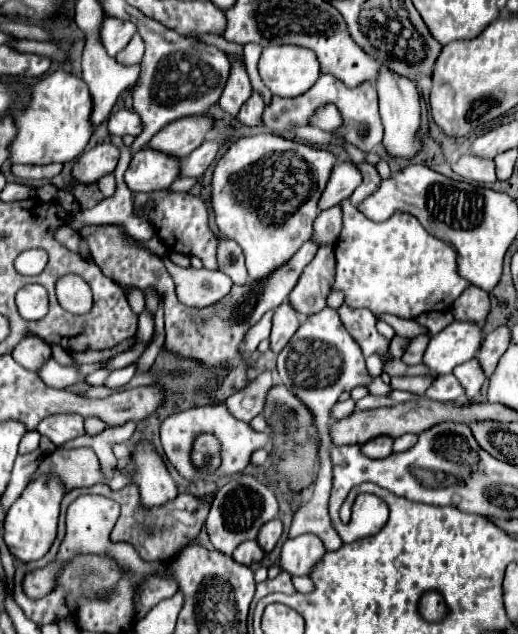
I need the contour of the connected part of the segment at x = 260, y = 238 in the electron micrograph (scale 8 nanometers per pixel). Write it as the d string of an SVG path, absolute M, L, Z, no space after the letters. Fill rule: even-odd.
M278 134L238 138L216 160L210 182L210 208L220 232L242 246L250 280L268 276L310 240L312 222L318 216L318 198L330 178L334 162L332 152ZM256 188L258 202L254 196Z

